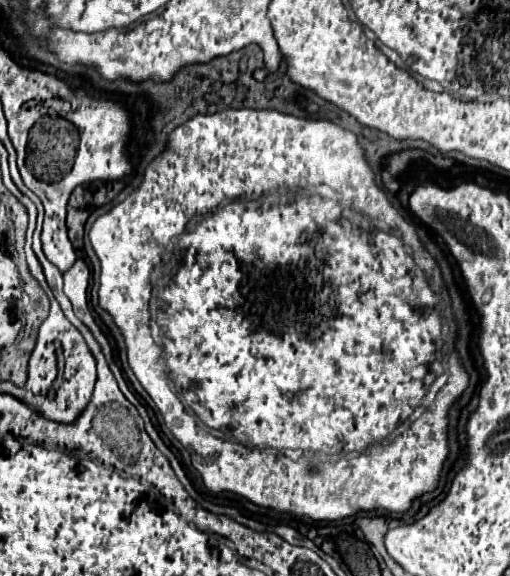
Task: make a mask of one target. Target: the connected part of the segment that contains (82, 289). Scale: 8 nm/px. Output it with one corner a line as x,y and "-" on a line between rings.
78,258
70,270
64,272
64,292
70,298
76,316
92,330
92,334
96,334
100,328
100,324
96,322
90,306
88,306
88,298
86,298
86,288
88,288
88,280
90,280
90,272
88,266
84,264
82,258

